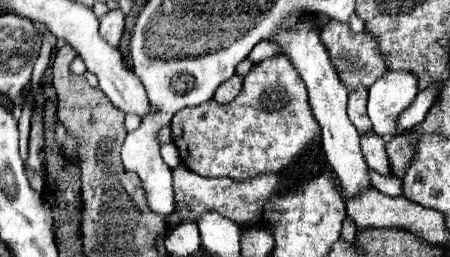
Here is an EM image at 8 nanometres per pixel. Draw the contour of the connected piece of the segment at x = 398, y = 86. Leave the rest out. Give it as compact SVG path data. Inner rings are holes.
M385 72L369 88L369 118L379 136L393 136L397 116L417 98L419 80L415 76L415 72Z

